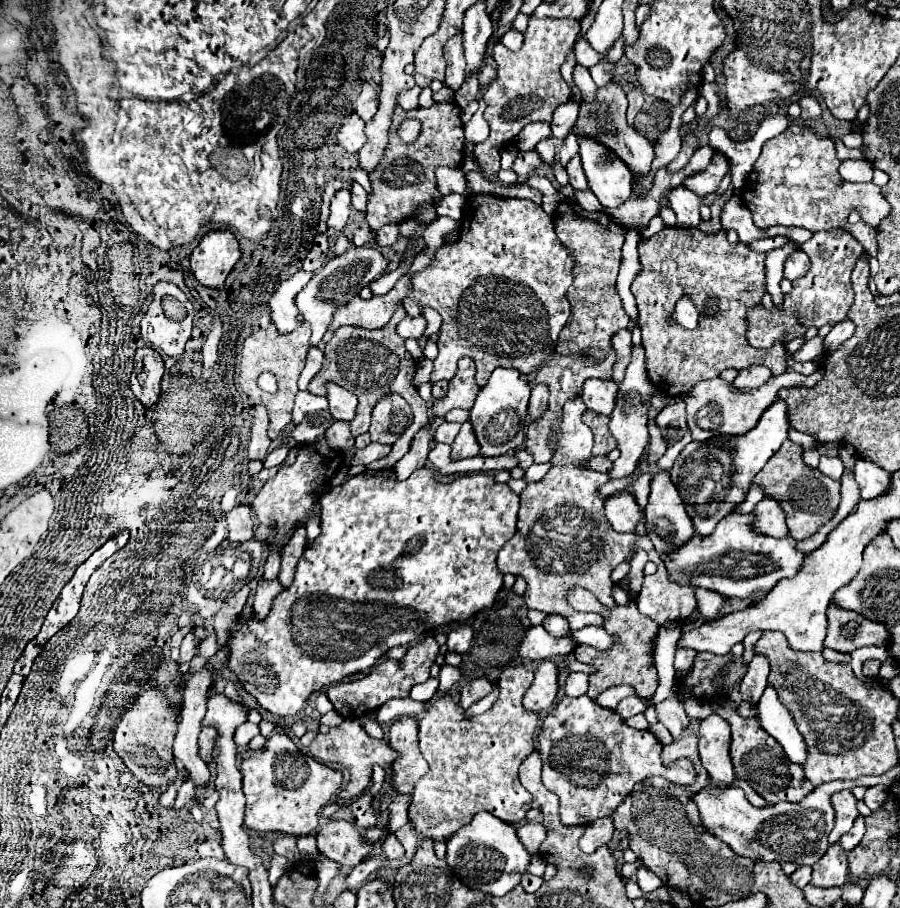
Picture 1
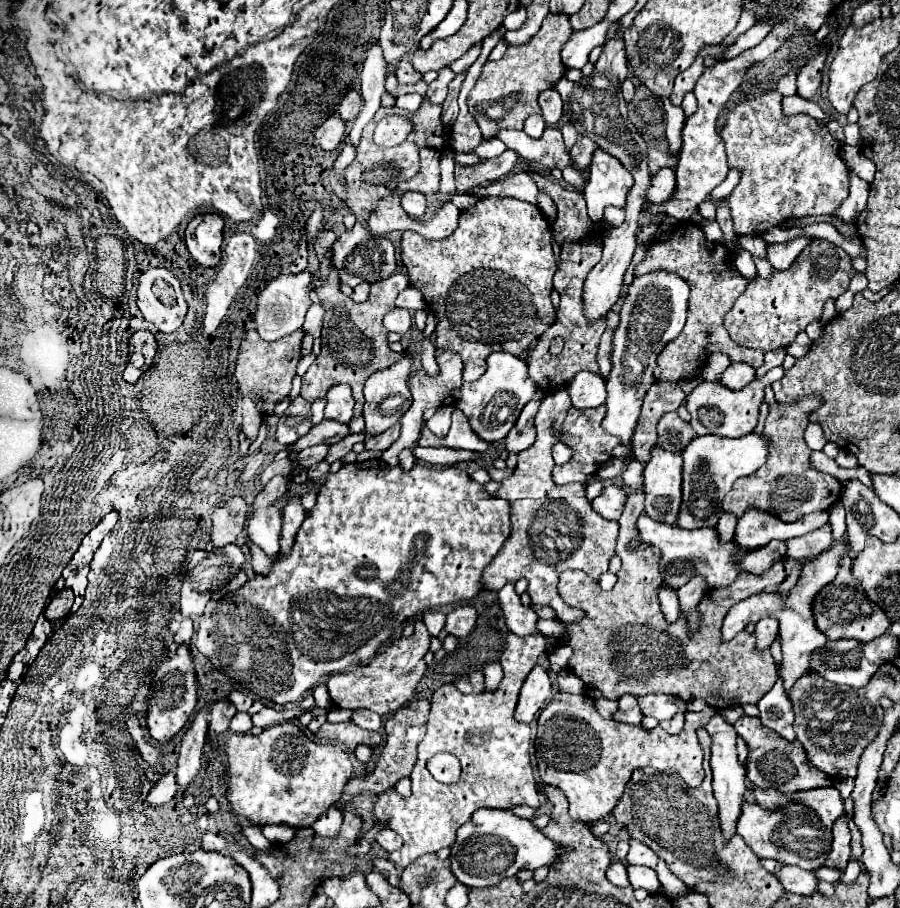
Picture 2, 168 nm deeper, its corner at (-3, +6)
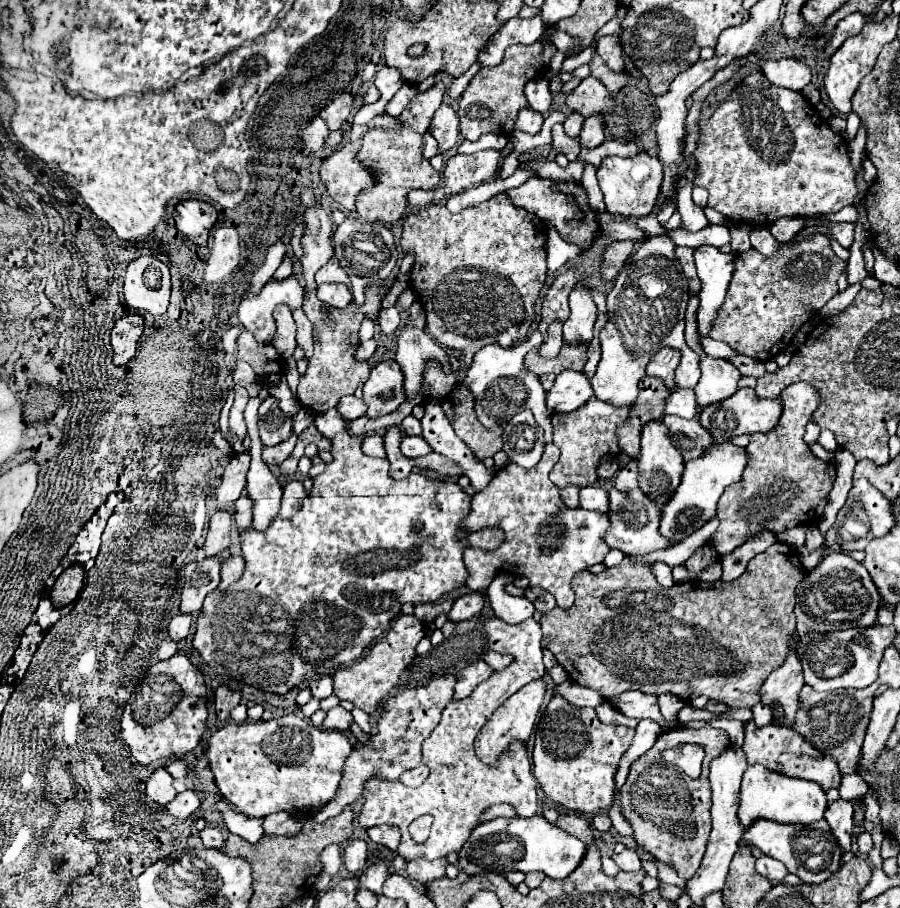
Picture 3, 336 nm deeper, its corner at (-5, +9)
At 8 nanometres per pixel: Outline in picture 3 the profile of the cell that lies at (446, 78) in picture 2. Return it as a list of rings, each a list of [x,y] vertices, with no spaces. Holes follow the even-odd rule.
[[[438,80],[432,88],[416,94],[406,110],[400,114],[402,122],[406,124],[400,132],[396,130],[370,130],[364,136],[364,144],[360,148],[360,160],[366,162],[366,168],[372,172],[378,172],[376,186],[360,192],[356,200],[356,210],[364,222],[382,222],[382,224],[394,224],[402,220],[406,212],[406,194],[412,189],[433,189],[440,184],[440,174],[432,168],[430,160],[422,156],[424,148],[424,134],[428,132],[430,120],[434,112],[440,108],[442,100],[446,96],[446,84]]]

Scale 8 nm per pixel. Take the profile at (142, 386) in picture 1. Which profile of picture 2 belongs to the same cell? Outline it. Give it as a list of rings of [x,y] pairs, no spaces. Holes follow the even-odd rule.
[[[134,331],[128,337],[128,363],[124,369],[124,379],[128,383],[136,383],[152,365],[156,355],[156,339],[150,331]]]

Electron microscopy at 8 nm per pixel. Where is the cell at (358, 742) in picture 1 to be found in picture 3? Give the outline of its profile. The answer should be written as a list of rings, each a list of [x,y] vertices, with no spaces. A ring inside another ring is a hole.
[[[336,706],[336,708],[328,710],[322,728],[326,728],[326,730],[338,730],[338,732],[348,732],[352,722],[354,722],[352,714],[348,710],[344,710],[342,706]]]

